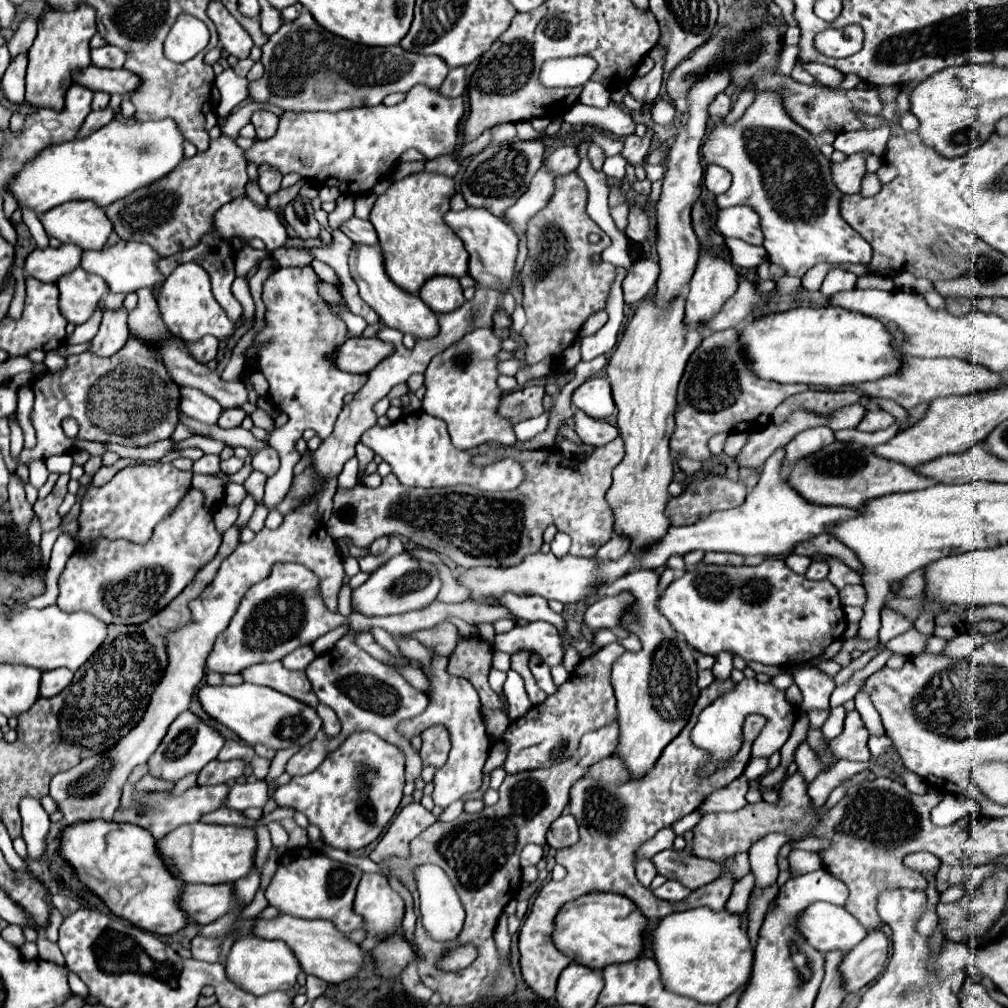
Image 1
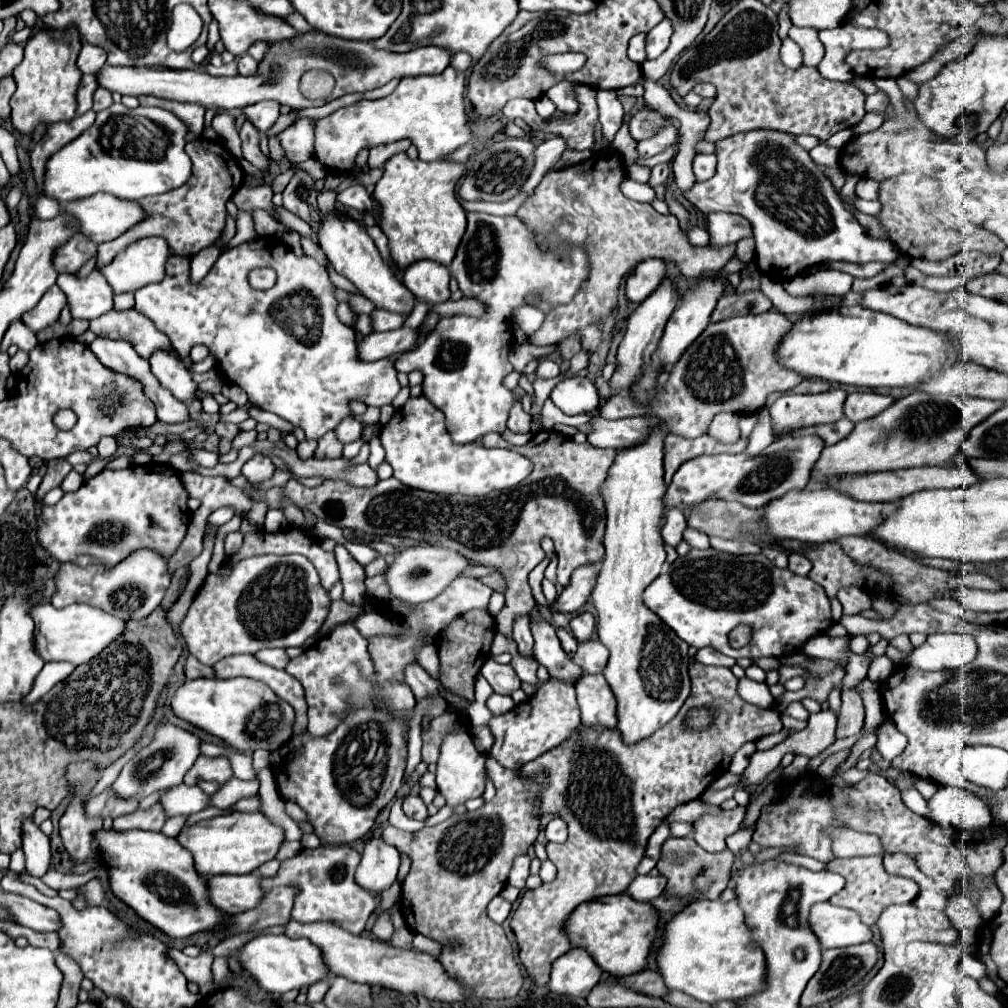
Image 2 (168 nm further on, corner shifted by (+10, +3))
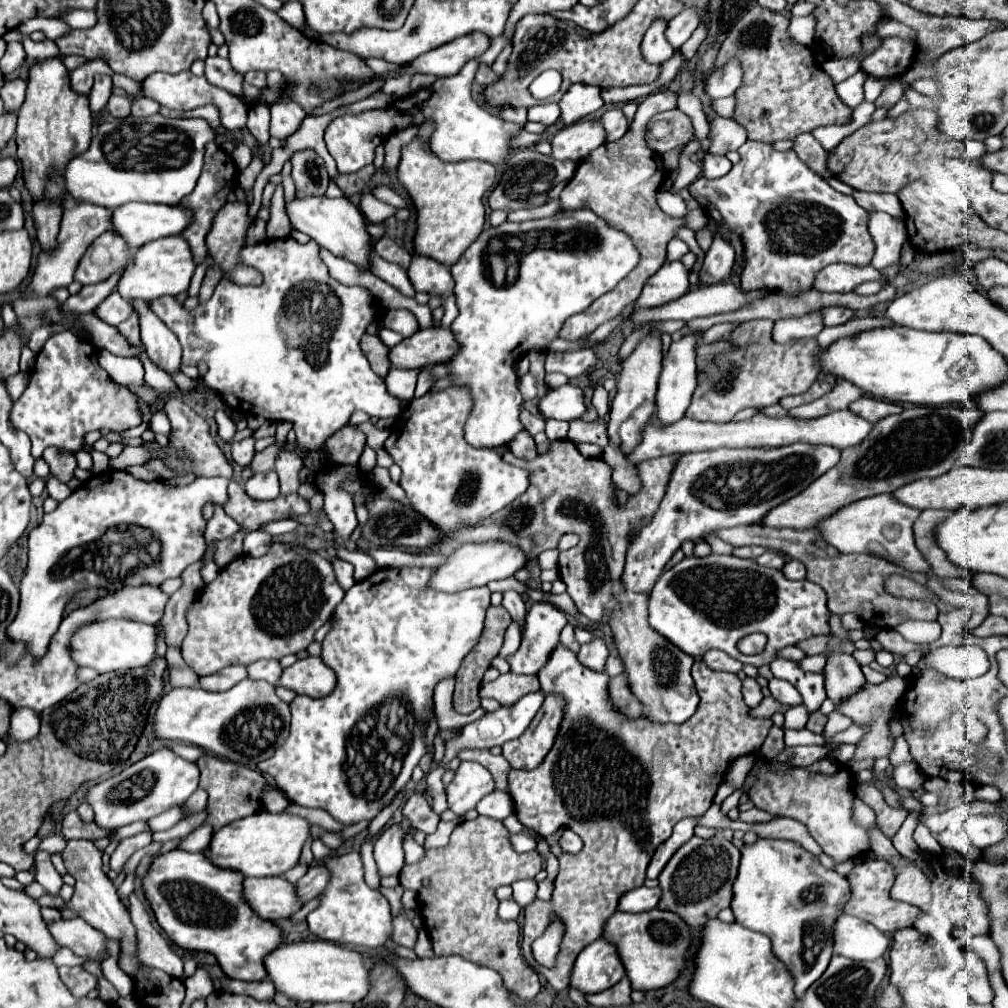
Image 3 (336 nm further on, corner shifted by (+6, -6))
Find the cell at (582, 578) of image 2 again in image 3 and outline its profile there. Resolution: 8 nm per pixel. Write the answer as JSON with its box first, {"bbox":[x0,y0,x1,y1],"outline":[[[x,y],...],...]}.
{"bbox":[508,603,566,675],"outline":[[[534,603],[526,615],[526,631],[516,655],[508,657],[512,673],[536,675],[558,645],[558,635],[566,627],[564,611],[550,603]]]}

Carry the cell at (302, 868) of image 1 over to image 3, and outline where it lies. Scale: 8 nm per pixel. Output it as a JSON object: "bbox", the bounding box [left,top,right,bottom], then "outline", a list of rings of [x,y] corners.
{"bbox":[306,851,392,949],"outline":[[[352,851],[346,855],[330,857],[324,859],[320,865],[330,871],[330,881],[318,897],[320,905],[306,919],[310,931],[320,939],[340,943],[340,945],[354,945],[366,949],[382,947],[388,935],[392,933],[390,905],[380,891],[374,891],[364,883],[360,853]]]}

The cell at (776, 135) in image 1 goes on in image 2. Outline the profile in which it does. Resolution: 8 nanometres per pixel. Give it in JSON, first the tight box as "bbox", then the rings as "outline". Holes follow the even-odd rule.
{"bbox":[682,130,896,280],"outline":[[[752,130],[718,140],[716,148],[718,168],[714,178],[696,182],[682,196],[704,214],[732,212],[744,216],[752,224],[756,264],[764,274],[788,280],[808,266],[824,262],[890,264],[896,260],[896,246],[864,232],[854,214],[846,210],[832,182],[812,162],[808,150],[794,142],[794,136],[776,130]],[[750,180],[752,192],[748,186]]]}

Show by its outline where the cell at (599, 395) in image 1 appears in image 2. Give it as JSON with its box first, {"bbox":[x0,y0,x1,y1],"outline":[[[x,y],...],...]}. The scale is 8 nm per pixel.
{"bbox":[550,376,598,414],"outline":[[[572,376],[562,380],[550,394],[550,400],[564,414],[584,414],[598,410],[598,390],[584,376]]]}

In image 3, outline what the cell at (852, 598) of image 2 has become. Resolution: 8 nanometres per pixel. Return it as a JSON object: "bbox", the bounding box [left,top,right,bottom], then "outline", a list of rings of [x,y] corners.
{"bbox":[840,613,864,631],"outline":[[[844,613],[840,619],[842,619],[842,627],[848,629],[848,631],[852,631],[852,629],[862,629],[862,627],[864,627],[864,621],[862,621],[856,613]]]}

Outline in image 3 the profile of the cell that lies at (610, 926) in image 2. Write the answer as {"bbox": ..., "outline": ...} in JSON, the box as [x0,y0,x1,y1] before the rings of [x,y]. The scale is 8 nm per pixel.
{"bbox":[602,909,692,991],"outline":[[[652,909],[644,913],[612,913],[610,919],[604,923],[602,939],[616,947],[632,989],[650,991],[660,989],[678,977],[680,969],[684,967],[686,951],[690,947],[692,937],[682,919],[678,919],[678,915],[670,911]]]}

